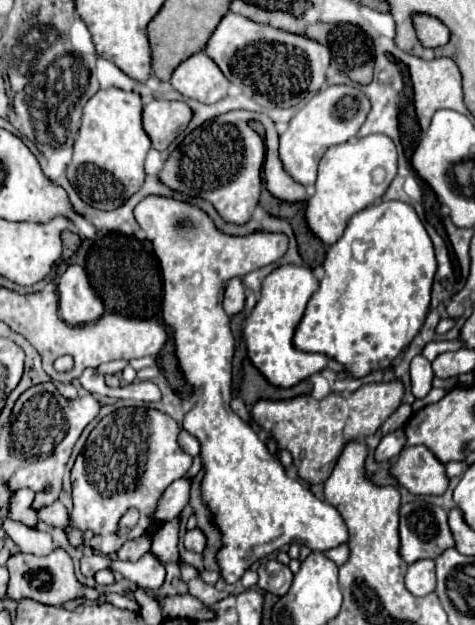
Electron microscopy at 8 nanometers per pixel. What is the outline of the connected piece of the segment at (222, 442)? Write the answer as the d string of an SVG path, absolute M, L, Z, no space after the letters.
M160 196L144 198L136 206L134 216L158 256L164 284L162 316L174 330L174 354L198 398L196 406L184 416L182 428L200 442L204 468L200 490L202 502L214 514L214 524L220 530L222 542L216 562L222 580L226 584L238 582L256 560L292 542L304 544L314 552L344 544L348 532L338 510L328 502L320 502L298 480L290 480L284 466L268 452L258 434L230 407L236 341L230 318L222 308L224 286L234 276L244 276L280 260L288 250L286 236L266 232L228 236L200 208Z

